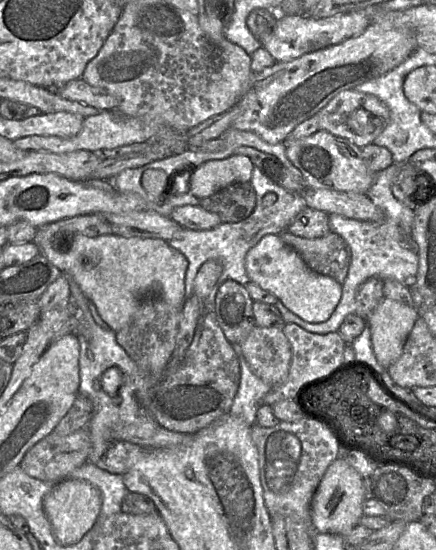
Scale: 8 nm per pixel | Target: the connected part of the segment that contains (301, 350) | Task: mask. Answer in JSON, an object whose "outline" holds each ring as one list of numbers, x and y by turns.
{"outline":[[285,323,283,332,291,347,291,361,286,380,281,385,272,387,271,391,261,401,261,404,269,406,273,406,281,400,294,399,306,385,330,376,343,362,343,351,347,344,339,331,317,334,306,331,297,324]]}

